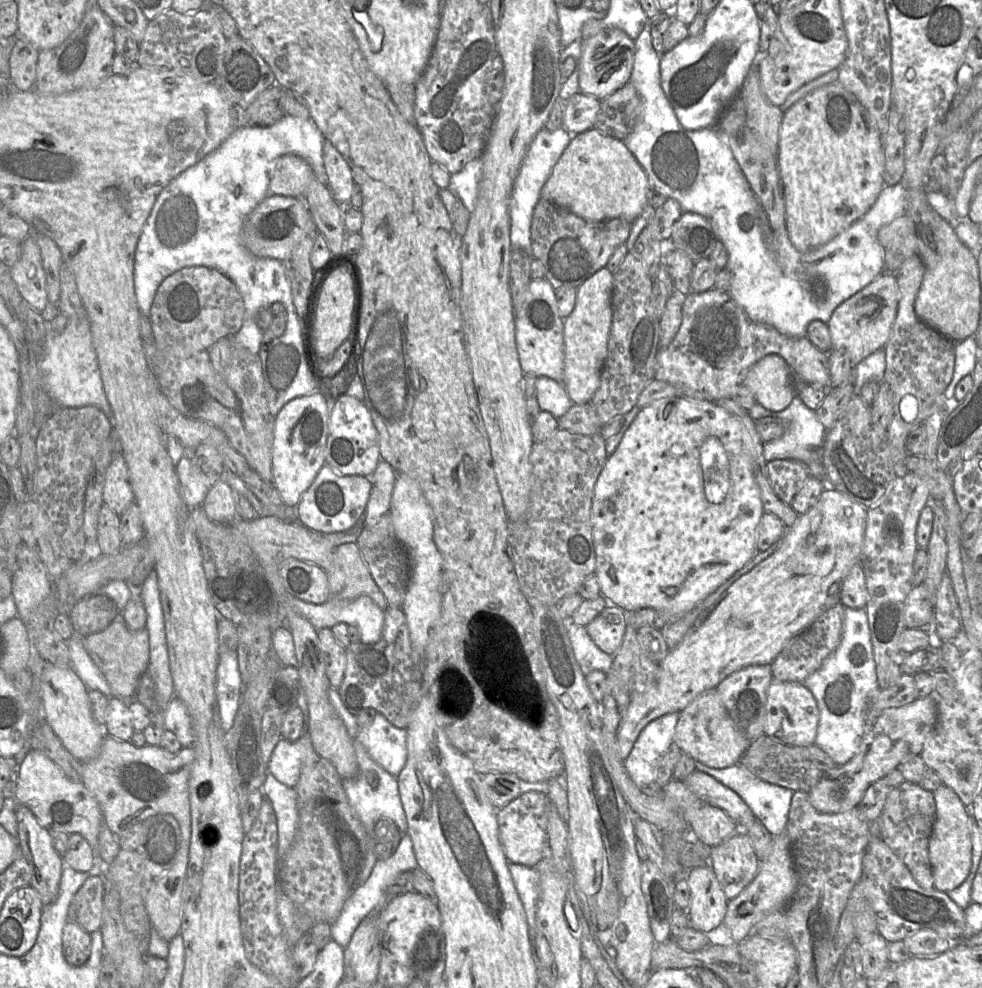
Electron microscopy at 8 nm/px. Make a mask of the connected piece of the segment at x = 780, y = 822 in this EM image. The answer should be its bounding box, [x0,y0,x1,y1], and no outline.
[694,760,794,836]

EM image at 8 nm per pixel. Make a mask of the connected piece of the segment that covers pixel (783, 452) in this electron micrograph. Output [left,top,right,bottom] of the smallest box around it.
[749,375,828,485]

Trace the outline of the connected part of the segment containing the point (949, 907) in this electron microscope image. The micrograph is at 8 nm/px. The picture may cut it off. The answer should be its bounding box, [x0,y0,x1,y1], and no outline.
[861,835,965,942]

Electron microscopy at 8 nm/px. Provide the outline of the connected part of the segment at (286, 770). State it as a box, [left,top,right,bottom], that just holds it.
[267,685,314,788]

